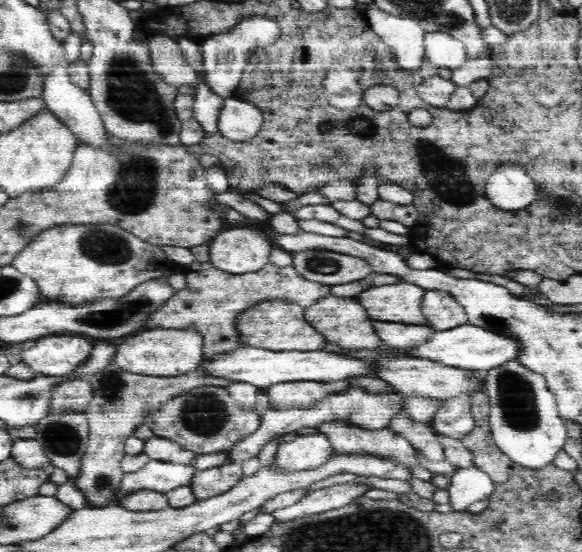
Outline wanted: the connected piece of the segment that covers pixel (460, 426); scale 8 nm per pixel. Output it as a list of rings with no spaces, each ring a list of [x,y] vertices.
[[[471,395],[442,399],[442,406],[434,414],[431,429],[437,434],[461,439],[474,428],[474,417],[471,413]]]

